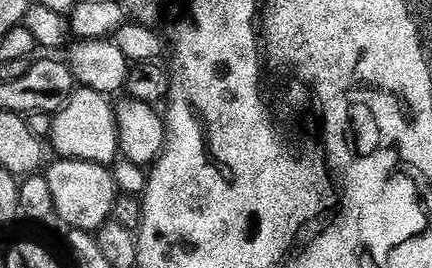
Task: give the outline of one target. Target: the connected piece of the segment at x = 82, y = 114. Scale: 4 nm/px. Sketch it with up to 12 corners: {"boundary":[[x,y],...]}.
{"boundary":[[90,87],[53,116],[55,156],[119,158],[115,104]]}

